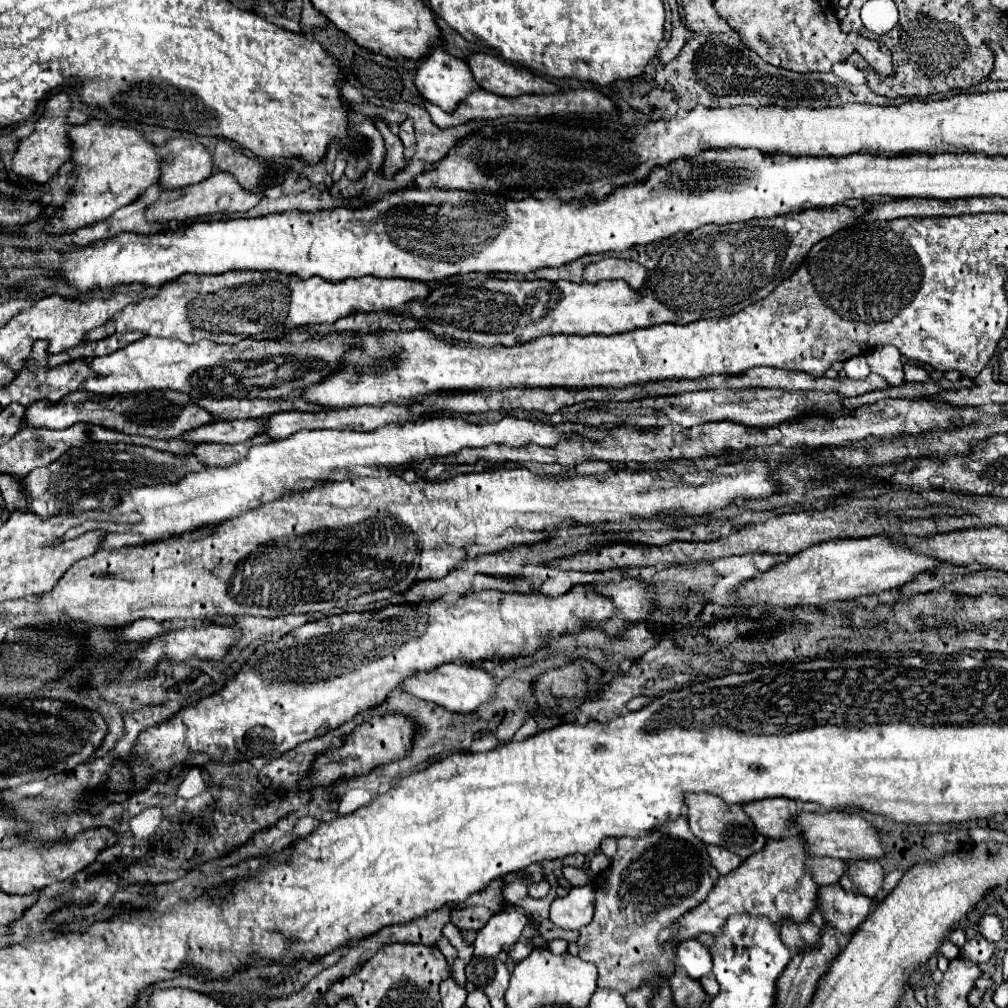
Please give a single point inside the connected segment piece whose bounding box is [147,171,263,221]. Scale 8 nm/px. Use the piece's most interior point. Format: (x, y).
(221, 193)

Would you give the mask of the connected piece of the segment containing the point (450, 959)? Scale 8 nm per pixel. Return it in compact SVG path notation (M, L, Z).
M443 937L439 939L439 943L437 943L437 947L441 949L441 953L445 955L445 959L447 959L447 963L449 963L449 971L451 971L451 977L453 977L453 963L455 963L455 959L457 959L457 953L455 953L455 947L449 943L449 941L445 941Z

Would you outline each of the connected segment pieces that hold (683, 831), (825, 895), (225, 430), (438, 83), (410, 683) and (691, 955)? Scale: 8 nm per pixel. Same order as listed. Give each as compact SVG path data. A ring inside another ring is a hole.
M681 815L677 821L665 823L659 829L655 829L651 835L633 839L633 837L619 837L619 851L611 863L609 869L599 873L595 877L595 891L597 891L597 903L595 903L595 917L589 925L581 927L581 937L577 941L579 945L579 957L583 961L591 961L599 969L599 987L611 987L621 993L629 993L639 989L645 981L653 977L671 977L675 971L675 943L659 943L657 935L661 929L673 927L687 911L701 905L709 891L717 885L719 873L713 867L705 843L697 839L689 831L689 821Z
M839 885L821 887L819 895L819 911L823 919L837 927L845 937L851 937L859 925L871 913L873 901L865 895L853 895Z
M247 419L247 421L213 421L209 427L197 427L197 431L189 431L189 435L183 435L183 441L191 443L243 443L251 439L253 435L263 431L261 419Z
M431 47L429 55L419 61L417 73L415 73L415 85L427 101L435 103L437 107L441 107L445 111L453 111L457 107L457 103L463 101L473 89L479 89L479 85L475 83L471 71L467 67L467 63L459 57L449 55L441 47Z
M447 663L433 671L427 671L427 673L415 673L413 677L405 679L401 689L417 695L419 699L425 699L439 707L445 707L447 711L469 715L469 713L477 711L477 707L481 707L481 703L487 703L489 699L493 699L493 695L497 693L497 687L499 687L497 679L477 665Z
M685 939L677 945L677 963L691 979L701 979L711 971L711 955L697 939Z

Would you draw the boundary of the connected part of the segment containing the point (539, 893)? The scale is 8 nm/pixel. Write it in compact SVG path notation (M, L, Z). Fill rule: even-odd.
M545 878L538 884L535 883L528 888L528 894L534 899L540 899L546 896L549 892L550 885Z

